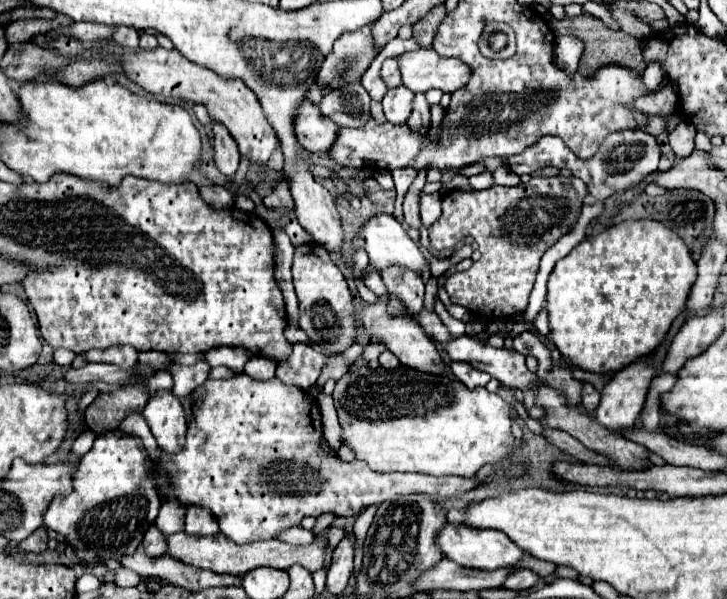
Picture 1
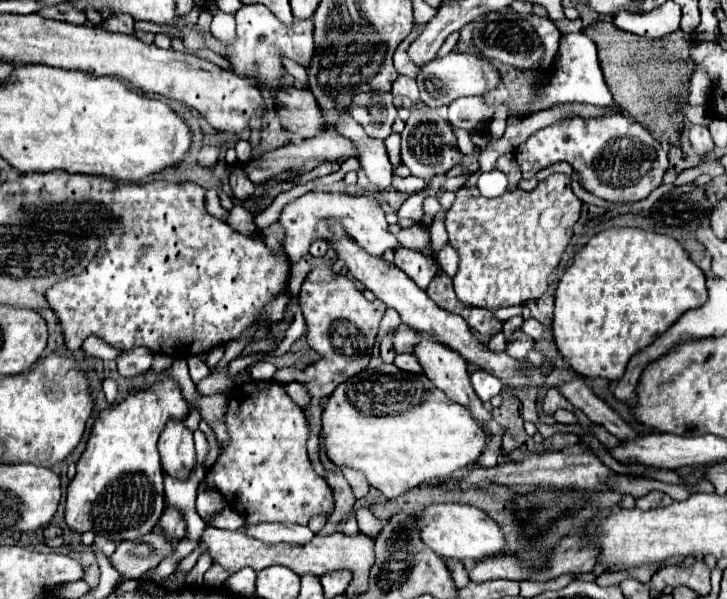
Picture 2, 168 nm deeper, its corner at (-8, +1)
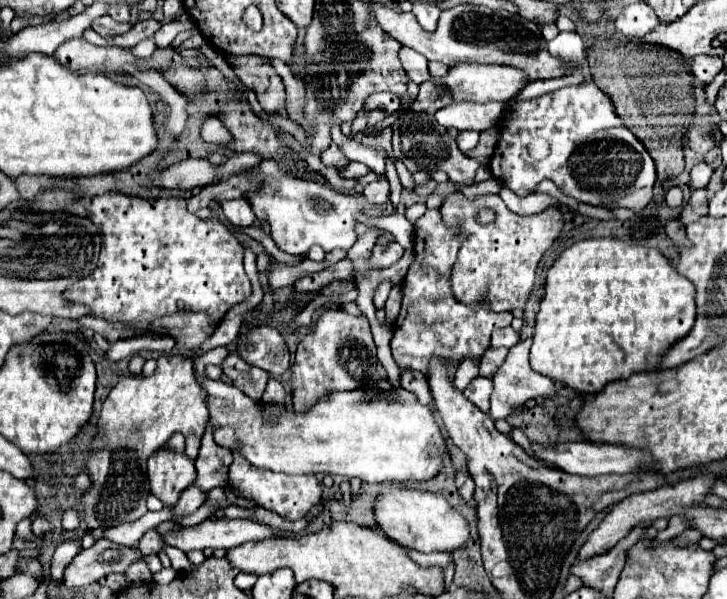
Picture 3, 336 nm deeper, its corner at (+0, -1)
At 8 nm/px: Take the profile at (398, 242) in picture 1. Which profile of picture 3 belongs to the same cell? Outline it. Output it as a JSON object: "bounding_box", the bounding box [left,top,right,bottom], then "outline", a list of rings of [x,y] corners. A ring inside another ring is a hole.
{"bounding_box":[244,160,360,254],"outline":[[[262,160],[258,166],[246,170],[246,174],[262,180],[262,188],[258,192],[250,192],[250,196],[244,198],[250,202],[256,218],[268,222],[270,236],[282,252],[306,254],[314,244],[322,246],[326,252],[336,248],[348,250],[356,242],[354,228],[358,222],[354,220],[354,214],[360,210],[358,196],[336,192],[334,188],[322,186],[318,182],[292,178],[292,174],[282,170],[276,160]]]}

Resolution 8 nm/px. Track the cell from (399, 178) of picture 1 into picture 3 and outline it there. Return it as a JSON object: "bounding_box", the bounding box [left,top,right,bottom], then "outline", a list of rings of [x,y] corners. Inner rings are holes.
{"bounding_box":[392,112,489,186],"outline":[[[404,112],[394,124],[392,124],[392,152],[398,160],[402,160],[406,164],[406,168],[410,172],[418,172],[424,170],[428,174],[436,172],[436,170],[444,170],[448,174],[448,178],[452,182],[460,182],[470,186],[474,182],[474,174],[478,170],[478,166],[486,166],[489,162],[487,159],[483,164],[478,164],[476,160],[466,158],[454,138],[446,132],[444,126],[440,126],[436,122],[436,118],[432,114],[416,114],[416,112]]]}

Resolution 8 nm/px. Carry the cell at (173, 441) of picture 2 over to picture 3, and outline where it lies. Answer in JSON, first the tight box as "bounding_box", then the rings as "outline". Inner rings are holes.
{"bounding_box":[148,450,196,506],"outline":[[[158,450],[148,460],[150,492],[162,500],[164,506],[174,506],[184,488],[196,480],[194,462],[186,454]]]}

